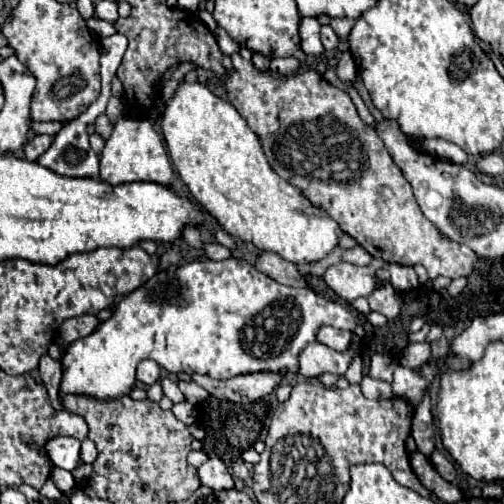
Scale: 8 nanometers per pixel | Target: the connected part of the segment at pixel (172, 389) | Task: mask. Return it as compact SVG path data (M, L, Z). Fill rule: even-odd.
M163 378L161 380L161 386L163 386L163 394L171 400L171 402L183 402L185 400L185 396L181 394L181 390L177 388L177 384L173 382L173 380L169 380L169 378Z

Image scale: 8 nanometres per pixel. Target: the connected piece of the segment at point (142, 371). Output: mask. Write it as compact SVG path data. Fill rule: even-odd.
M141 360L137 364L137 380L143 382L145 386L151 386L159 380L161 376L161 368L153 362L153 360Z

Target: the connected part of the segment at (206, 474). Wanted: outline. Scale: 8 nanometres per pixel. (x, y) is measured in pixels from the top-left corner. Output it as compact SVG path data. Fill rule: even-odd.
M209 458L205 464L201 464L199 468L199 478L201 484L213 488L213 490L227 490L233 488L233 478L227 470L227 466L219 460L219 458Z

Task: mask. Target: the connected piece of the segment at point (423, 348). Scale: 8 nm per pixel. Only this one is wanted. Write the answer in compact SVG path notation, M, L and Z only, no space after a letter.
M427 342L421 344L409 344L405 348L405 354L401 356L401 364L411 368L411 370L419 370L427 360L431 358L431 348Z

